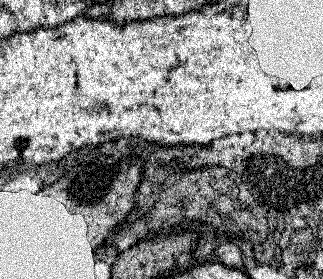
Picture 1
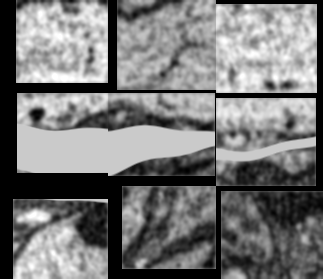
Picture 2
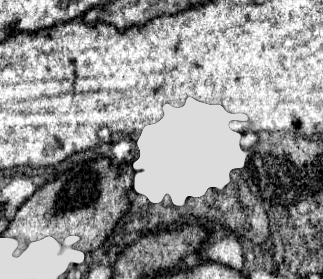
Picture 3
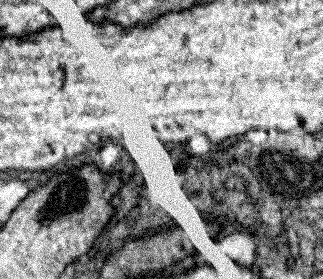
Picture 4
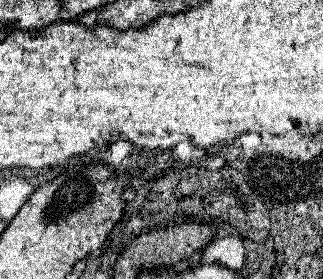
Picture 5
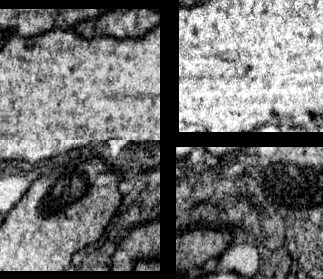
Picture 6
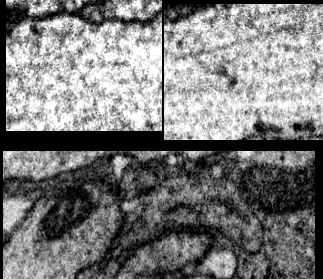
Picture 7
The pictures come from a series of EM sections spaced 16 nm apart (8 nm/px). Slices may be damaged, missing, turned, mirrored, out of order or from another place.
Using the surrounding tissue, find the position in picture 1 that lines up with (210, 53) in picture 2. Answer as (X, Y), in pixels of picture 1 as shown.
(202, 71)

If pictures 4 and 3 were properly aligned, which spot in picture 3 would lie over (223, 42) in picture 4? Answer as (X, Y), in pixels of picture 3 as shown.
(216, 45)

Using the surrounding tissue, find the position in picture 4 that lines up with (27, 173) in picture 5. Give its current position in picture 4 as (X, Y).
(21, 175)

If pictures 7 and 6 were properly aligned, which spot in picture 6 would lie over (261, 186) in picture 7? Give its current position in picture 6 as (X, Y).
(283, 182)

